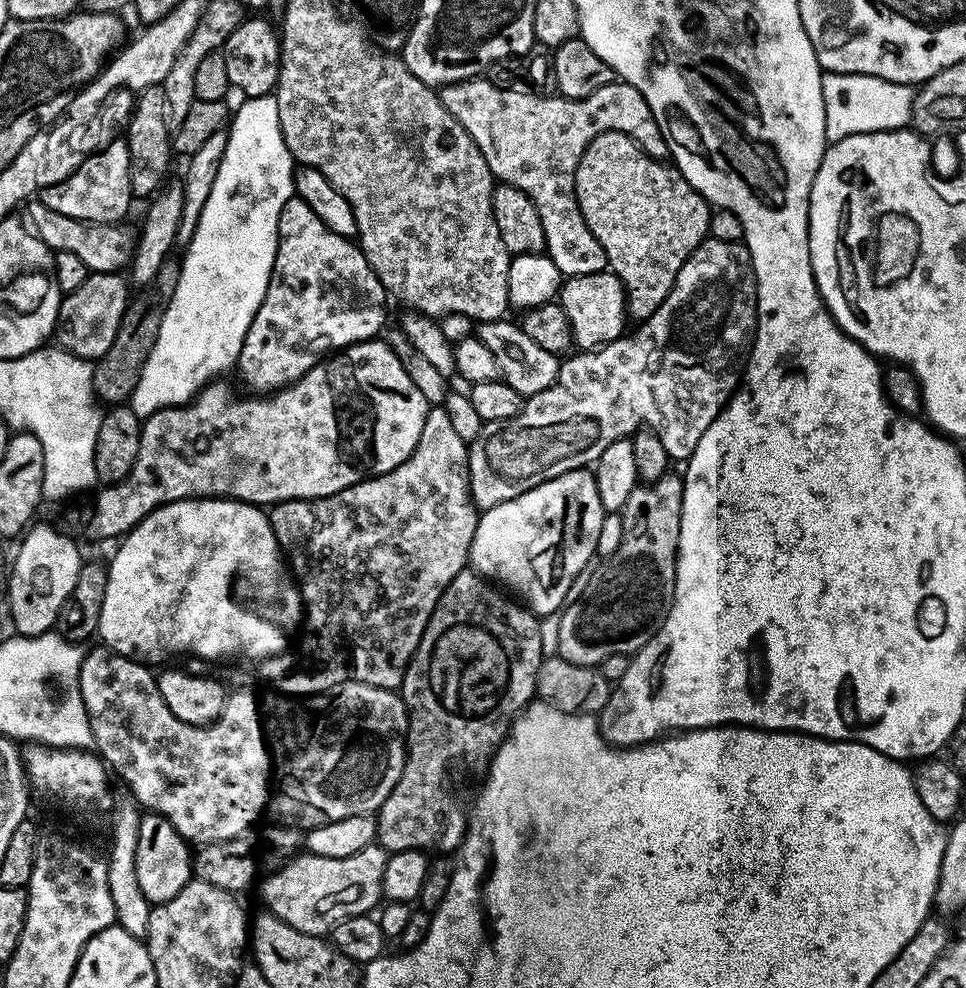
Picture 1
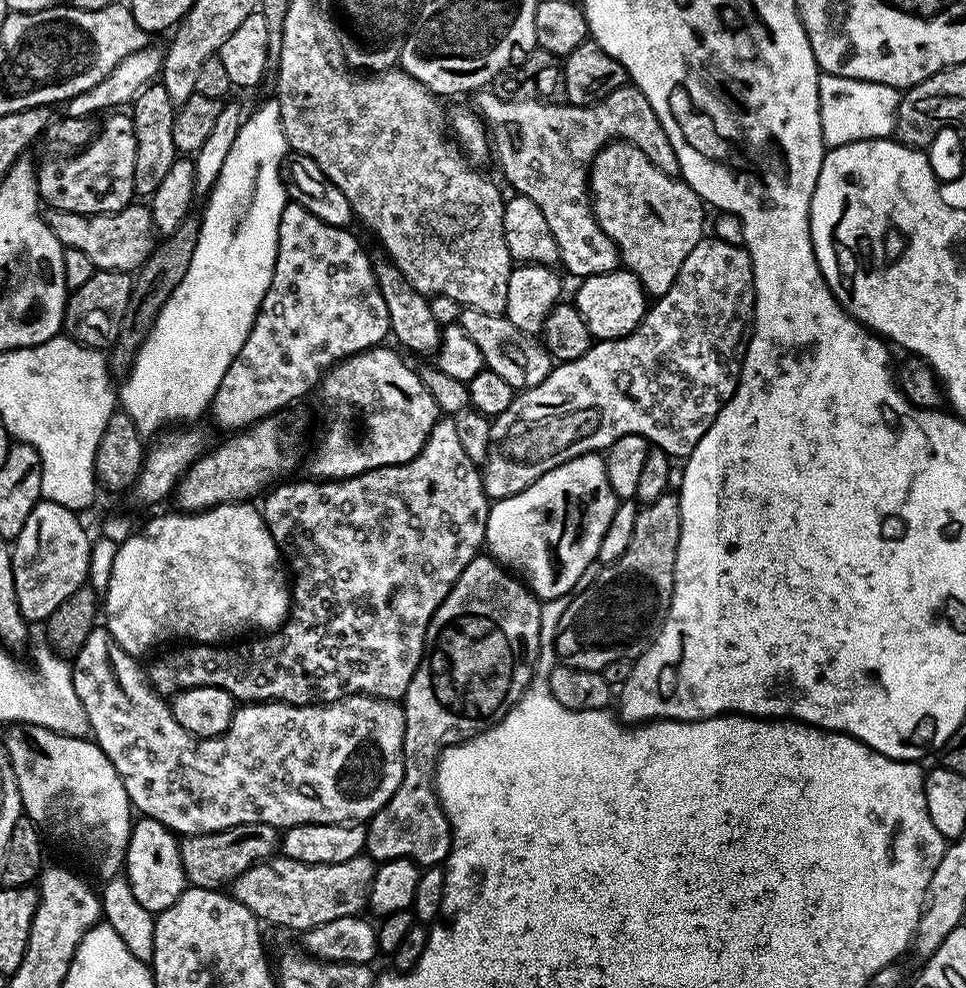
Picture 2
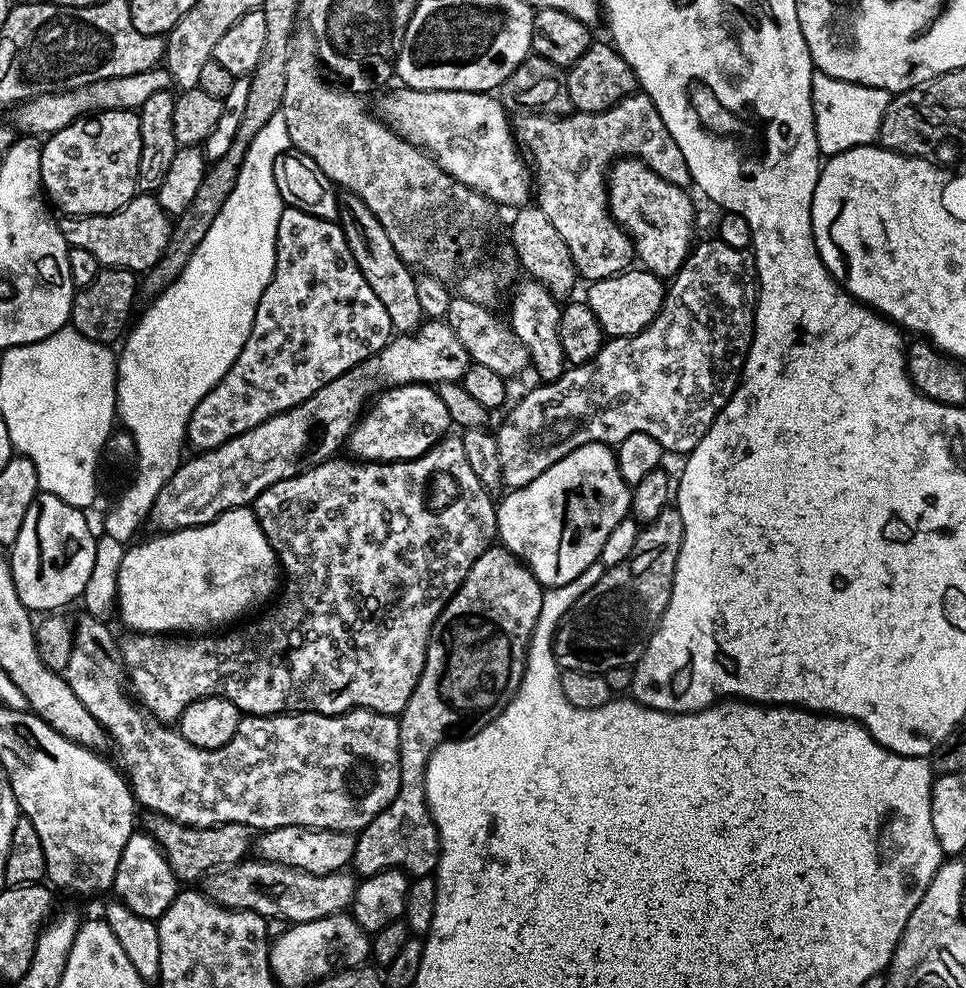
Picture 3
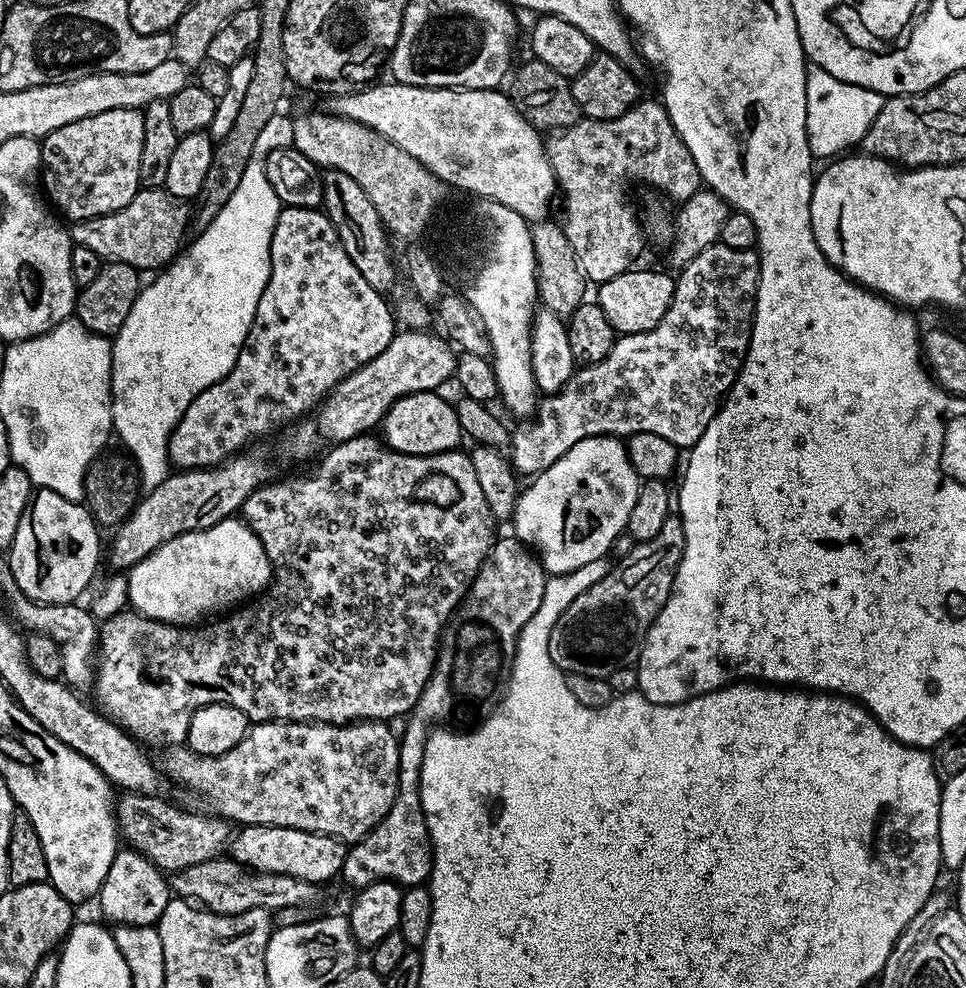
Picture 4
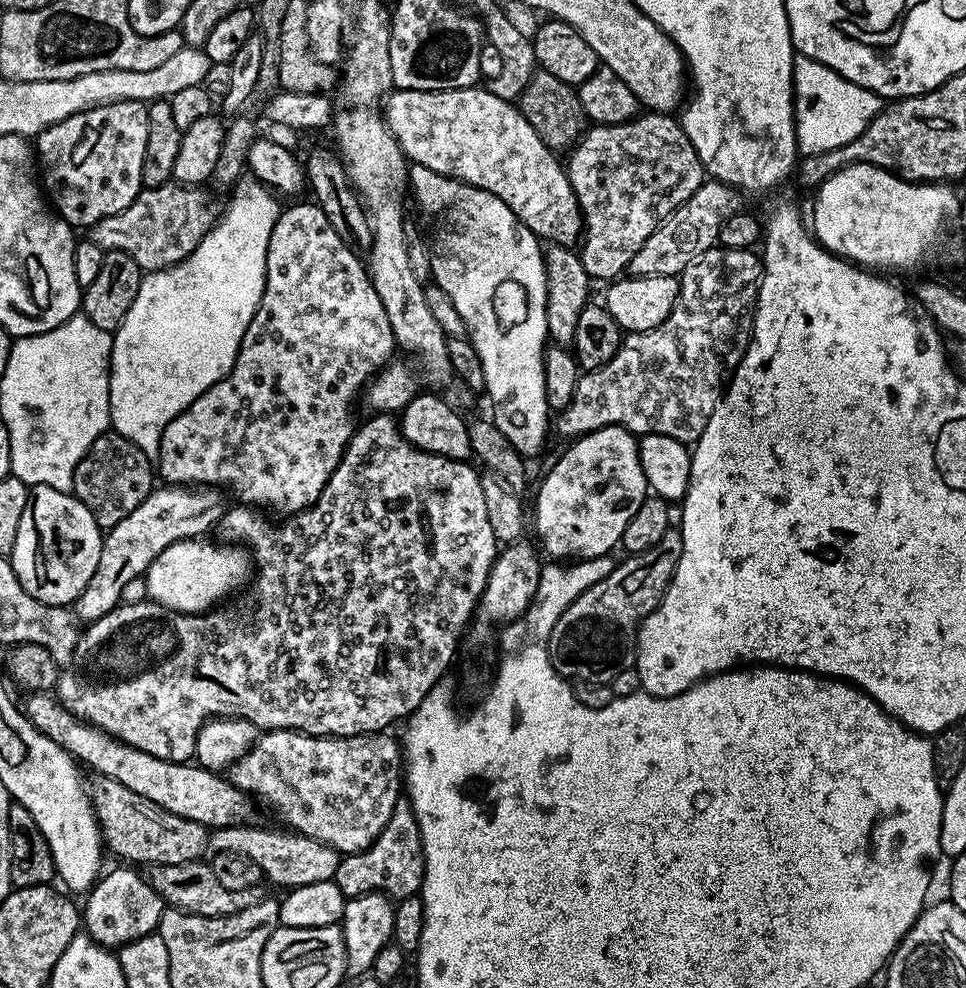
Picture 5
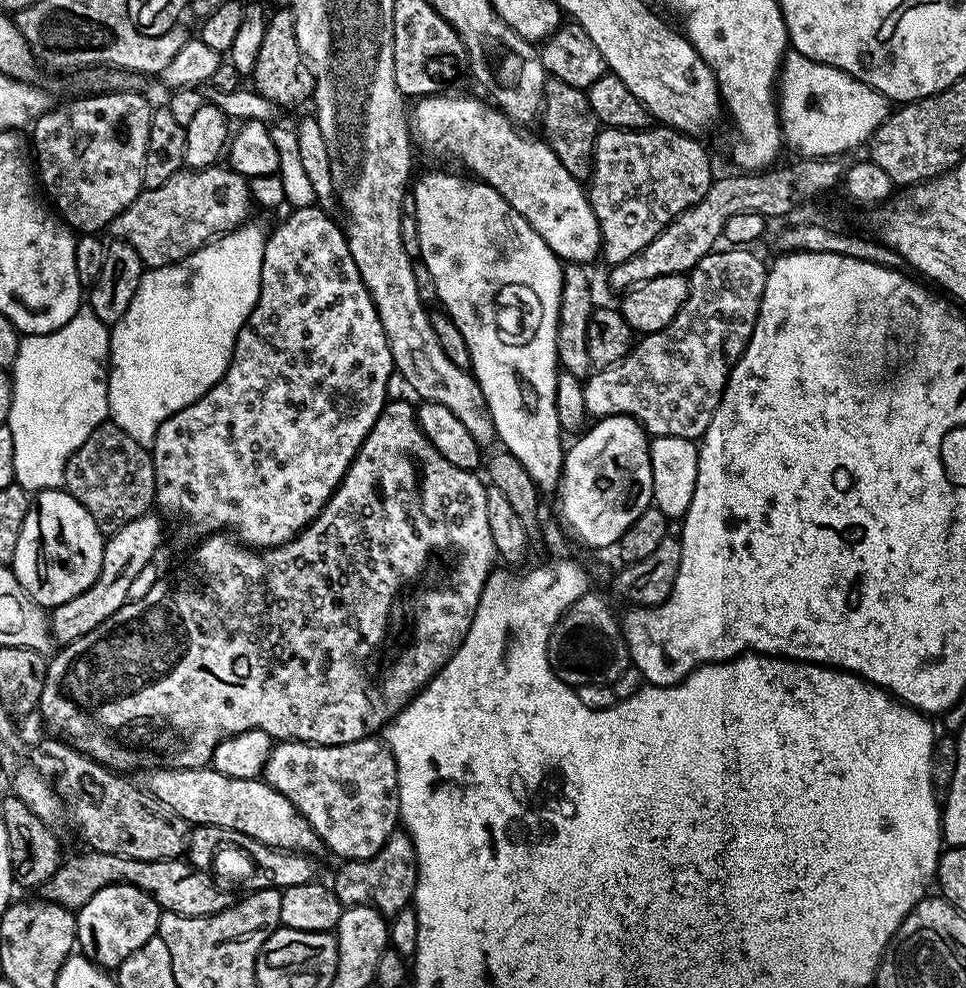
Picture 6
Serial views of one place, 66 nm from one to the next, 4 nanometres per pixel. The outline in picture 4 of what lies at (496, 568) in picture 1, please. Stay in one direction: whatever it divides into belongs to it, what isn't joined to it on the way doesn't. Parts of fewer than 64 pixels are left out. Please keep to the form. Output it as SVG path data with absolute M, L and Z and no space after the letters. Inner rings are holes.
M591 436L582 442L578 442L574 446L570 446L570 450L566 450L566 454L562 454L562 458L558 458L558 462L554 462L546 469L545 472L539 473L531 481L532 484L528 489L526 487L519 493L516 500L516 508L513 511L510 521L511 527L514 526L514 535L516 539L521 540L524 544L531 546L536 555L540 558L540 563L544 565L545 573L548 576L561 576L570 570L578 570L579 568L587 568L595 565L595 560L600 560L612 548L612 543L621 535L625 535L630 512L634 508L634 504L638 500L638 494L642 483L642 477L634 470L634 466L628 457L628 449L623 439L615 436Z

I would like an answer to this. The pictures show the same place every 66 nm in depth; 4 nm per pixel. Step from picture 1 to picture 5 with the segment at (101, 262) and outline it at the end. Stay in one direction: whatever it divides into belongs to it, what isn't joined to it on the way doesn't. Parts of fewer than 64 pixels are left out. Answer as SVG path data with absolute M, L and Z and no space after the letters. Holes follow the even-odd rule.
M169 182L157 188L144 188L137 194L136 200L130 202L130 206L126 206L126 210L108 218L102 218L91 225L90 238L95 244L102 246L105 252L130 254L130 258L134 258L134 262L138 262L138 266L145 273L174 266L185 260L195 250L198 242L202 242L202 238L215 226L221 215L221 205L216 205L215 198L207 192L208 190L204 186L185 186L175 182Z

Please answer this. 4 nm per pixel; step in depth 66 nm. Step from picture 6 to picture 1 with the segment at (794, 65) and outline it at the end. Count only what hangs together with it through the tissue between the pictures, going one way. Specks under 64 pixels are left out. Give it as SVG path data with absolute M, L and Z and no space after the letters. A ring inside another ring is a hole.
M824 72L822 102L826 102L826 138L829 142L835 142L854 134L903 129L912 119L913 95L911 84L895 84L862 74Z

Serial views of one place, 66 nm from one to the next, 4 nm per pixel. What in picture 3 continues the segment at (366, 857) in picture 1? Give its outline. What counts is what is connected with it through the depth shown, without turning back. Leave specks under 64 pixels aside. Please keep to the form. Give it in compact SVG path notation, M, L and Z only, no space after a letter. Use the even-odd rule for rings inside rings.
M245 858L229 868L218 868L202 881L204 895L218 906L243 912L256 912L265 918L282 919L292 924L314 922L318 918L347 913L356 893L357 877L351 871L306 874L290 866L259 858Z

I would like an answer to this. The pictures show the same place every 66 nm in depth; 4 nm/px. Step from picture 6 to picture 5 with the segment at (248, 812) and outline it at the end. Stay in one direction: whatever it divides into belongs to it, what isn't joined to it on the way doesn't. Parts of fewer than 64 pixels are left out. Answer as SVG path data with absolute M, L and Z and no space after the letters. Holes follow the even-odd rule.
M34 692L27 699L28 701L23 701L22 711L28 717L28 721L38 730L42 730L42 734L46 734L46 738L50 738L50 742L58 742L58 746L62 746L62 750L70 753L73 760L79 762L85 769L93 768L93 773L106 778L114 778L118 782L122 782L122 786L134 790L134 794L142 794L142 798L150 798L150 802L158 802L158 806L170 810L170 814L190 818L209 830L231 828L237 824L245 823L246 817L244 815L248 812L250 797L248 793L236 787L231 779L224 777L223 780L220 777L223 775L201 768L192 762L175 764L173 760L154 758L142 750L124 744L121 740L116 740L110 734L106 734L102 729L96 728L93 724L80 720L70 710L66 710L66 706L60 703L55 695L46 692Z

